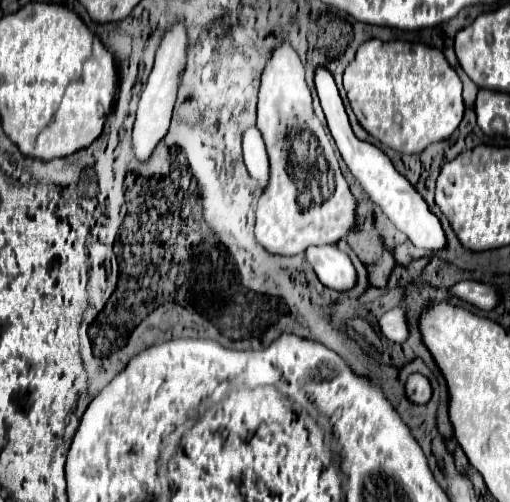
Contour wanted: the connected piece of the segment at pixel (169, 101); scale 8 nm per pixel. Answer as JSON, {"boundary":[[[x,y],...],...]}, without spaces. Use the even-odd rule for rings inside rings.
{"boundary":[[[179,21],[163,35],[163,41],[157,49],[155,65],[153,65],[153,71],[147,79],[147,85],[145,85],[143,93],[141,93],[137,119],[135,119],[135,125],[133,125],[133,151],[135,151],[135,157],[141,163],[149,161],[149,157],[153,155],[157,143],[167,135],[171,115],[173,115],[173,105],[175,105],[175,99],[177,99],[177,89],[179,89],[181,77],[183,77],[183,71],[185,71],[187,45],[189,45],[187,29],[185,29],[183,21]]]}

